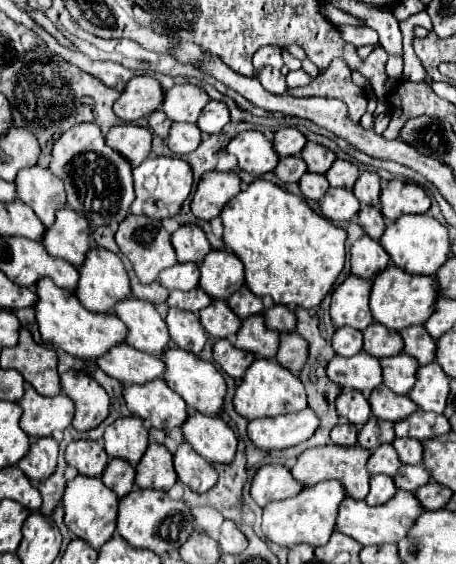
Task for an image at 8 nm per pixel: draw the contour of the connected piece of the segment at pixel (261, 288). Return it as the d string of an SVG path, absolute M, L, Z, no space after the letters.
M255 180L245 192L239 192L231 198L229 204L221 210L223 222L223 242L245 266L245 286L259 298L271 296L275 304L313 308L319 306L327 292L333 288L339 272L345 264L345 230L333 226L327 218L315 214L299 196L267 182Z

